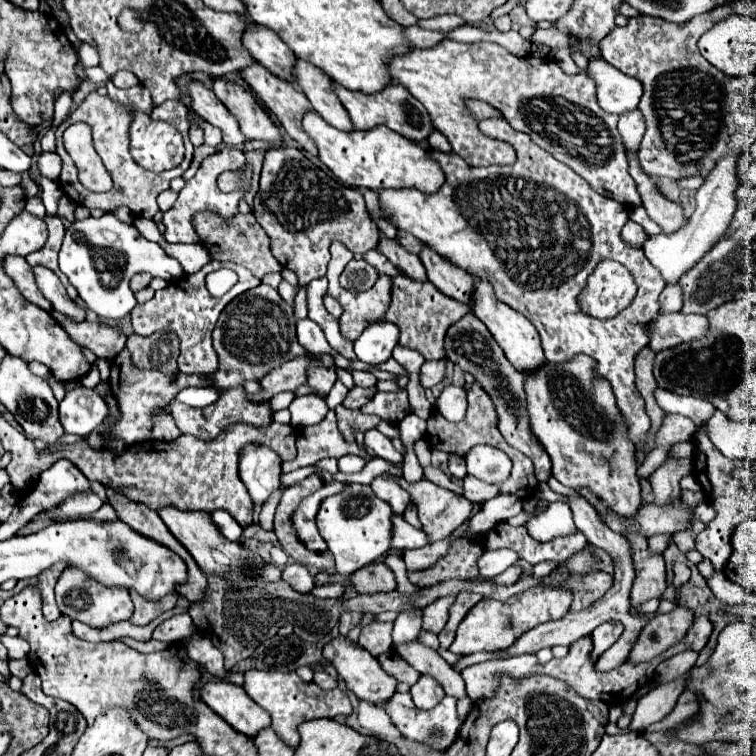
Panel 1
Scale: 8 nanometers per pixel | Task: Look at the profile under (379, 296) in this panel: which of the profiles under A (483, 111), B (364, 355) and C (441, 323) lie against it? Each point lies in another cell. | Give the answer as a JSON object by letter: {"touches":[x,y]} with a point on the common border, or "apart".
{"A":"apart","B":{"touches":[365,328]},"C":{"touches":[390,299]}}

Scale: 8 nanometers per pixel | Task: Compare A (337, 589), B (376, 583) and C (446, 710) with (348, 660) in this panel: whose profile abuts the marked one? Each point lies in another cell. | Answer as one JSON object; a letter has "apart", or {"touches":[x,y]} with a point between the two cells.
{"A":"apart","B":"apart","C":{"touches":[390,698]}}

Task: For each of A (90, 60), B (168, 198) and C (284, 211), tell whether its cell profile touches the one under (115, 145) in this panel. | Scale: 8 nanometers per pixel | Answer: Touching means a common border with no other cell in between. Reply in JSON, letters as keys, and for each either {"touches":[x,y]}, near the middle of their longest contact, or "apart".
{"A":"apart","B":{"touches":[159,194]},"C":"apart"}

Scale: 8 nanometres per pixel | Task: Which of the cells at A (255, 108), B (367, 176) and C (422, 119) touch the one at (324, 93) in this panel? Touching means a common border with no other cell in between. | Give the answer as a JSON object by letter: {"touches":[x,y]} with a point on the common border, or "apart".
{"A":"apart","B":{"touches":[331,124]},"C":{"touches":[342,106]}}

